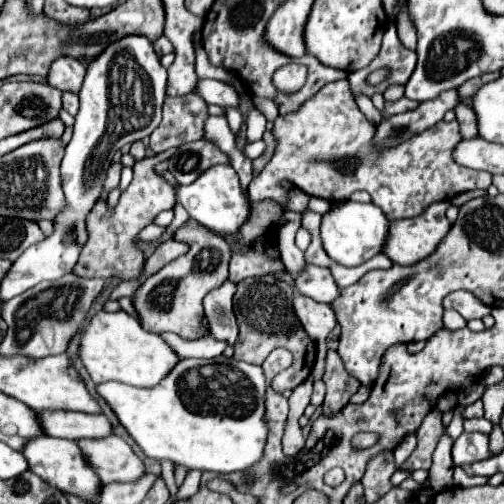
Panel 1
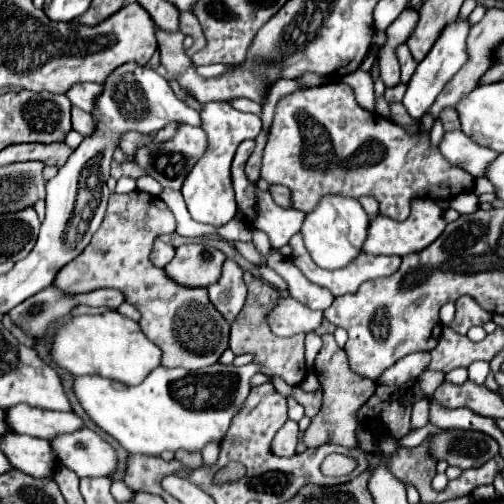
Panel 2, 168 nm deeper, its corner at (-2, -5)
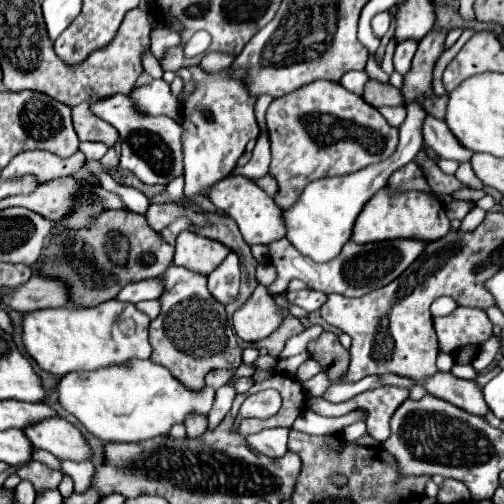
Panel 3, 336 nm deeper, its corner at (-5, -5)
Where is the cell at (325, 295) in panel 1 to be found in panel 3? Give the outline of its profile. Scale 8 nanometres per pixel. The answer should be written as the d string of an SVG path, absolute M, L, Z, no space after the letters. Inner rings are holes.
M300 290L300 292L286 292L286 298L290 304L296 304L308 312L314 312L320 308L320 304L326 302L326 294L318 290Z

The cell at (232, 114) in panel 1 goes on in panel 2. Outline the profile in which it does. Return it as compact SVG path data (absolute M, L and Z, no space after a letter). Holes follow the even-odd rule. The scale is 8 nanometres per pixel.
M243 140L235 152L235 158L233 158L233 166L231 166L231 172L233 172L233 188L235 188L235 198L237 198L237 206L243 210L245 214L245 220L251 222L251 226L267 232L269 236L269 242L273 248L281 248L285 244L289 244L291 236L297 234L305 222L305 212L299 212L299 210L283 210L279 208L273 198L267 194L267 192L261 192L255 184L251 184L247 178L245 178L245 164L249 160L249 156L253 154L253 148L255 148L255 140Z

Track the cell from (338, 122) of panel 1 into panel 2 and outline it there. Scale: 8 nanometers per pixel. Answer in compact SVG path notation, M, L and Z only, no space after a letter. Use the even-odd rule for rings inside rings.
M329 82L319 88L299 90L279 100L263 154L261 178L269 184L287 186L293 196L293 208L303 212L317 208L321 198L329 194L347 198L373 196L379 202L379 214L399 222L409 216L409 202L413 198L449 202L463 192L471 192L475 186L475 178L471 174L447 164L439 148L431 144L427 130L411 134L379 114L363 112L355 100L355 94L351 92L351 86L345 82Z

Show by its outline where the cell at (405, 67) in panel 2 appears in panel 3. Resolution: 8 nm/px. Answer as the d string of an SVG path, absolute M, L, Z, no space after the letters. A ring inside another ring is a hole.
M404 40L396 46L396 54L394 54L394 68L400 72L400 74L406 74L410 70L410 62L412 62L412 56L416 52L416 46L418 46L418 40Z

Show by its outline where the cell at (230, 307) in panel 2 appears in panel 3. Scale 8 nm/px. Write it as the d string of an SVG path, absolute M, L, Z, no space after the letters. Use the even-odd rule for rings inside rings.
M230 252L224 258L224 262L214 272L208 274L208 290L218 302L228 304L236 298L238 284L240 284L240 264L238 256Z

